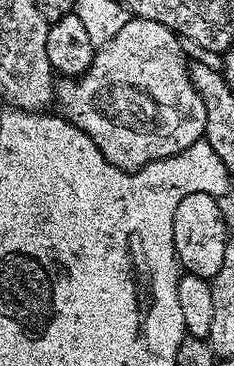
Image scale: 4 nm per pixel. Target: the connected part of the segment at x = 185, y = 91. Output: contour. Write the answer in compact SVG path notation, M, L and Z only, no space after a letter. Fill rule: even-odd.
M130 18L127 26L111 38L111 42L100 45L94 51L89 69L76 78L61 78L55 84L55 108L60 115L70 120L116 168L136 170L151 160L162 160L187 150L187 146L202 139L205 134L207 110L203 98L191 86L191 78L181 49L182 41L176 32L154 20Z

